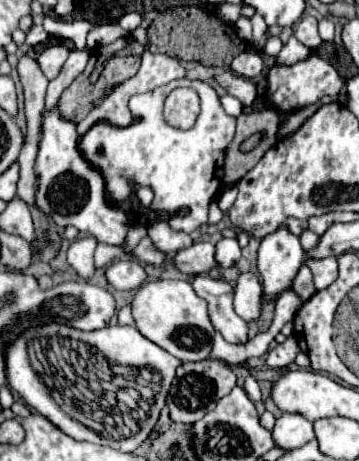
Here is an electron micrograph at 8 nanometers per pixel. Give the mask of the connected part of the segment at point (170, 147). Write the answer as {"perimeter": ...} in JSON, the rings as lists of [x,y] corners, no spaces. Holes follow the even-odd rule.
{"perimeter":[[[179,79],[151,93],[133,95],[129,109],[135,117],[129,127],[113,127],[109,123],[93,125],[79,141],[81,155],[105,175],[107,197],[113,205],[127,201],[133,191],[147,185],[155,195],[151,209],[169,213],[169,223],[175,231],[193,233],[207,223],[209,203],[221,185],[223,155],[235,135],[235,117],[223,111],[219,95],[209,83],[191,79]],[[175,87],[193,87],[201,97],[201,115],[189,131],[179,131],[163,119],[163,101]]]}

